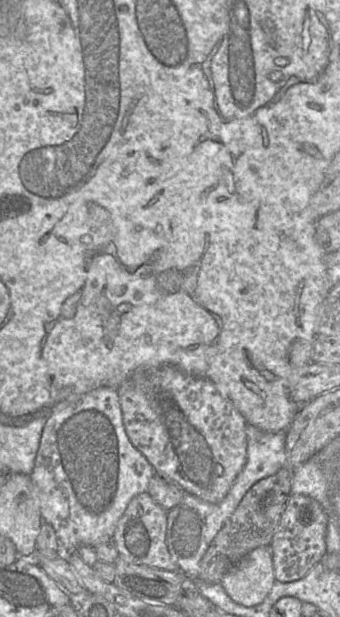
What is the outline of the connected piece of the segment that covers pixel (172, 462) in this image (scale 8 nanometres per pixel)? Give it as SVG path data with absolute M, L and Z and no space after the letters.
M170 365L140 368L117 390L126 434L153 466L155 474L206 502L222 501L247 459L247 423L233 403L210 380L187 374Z

